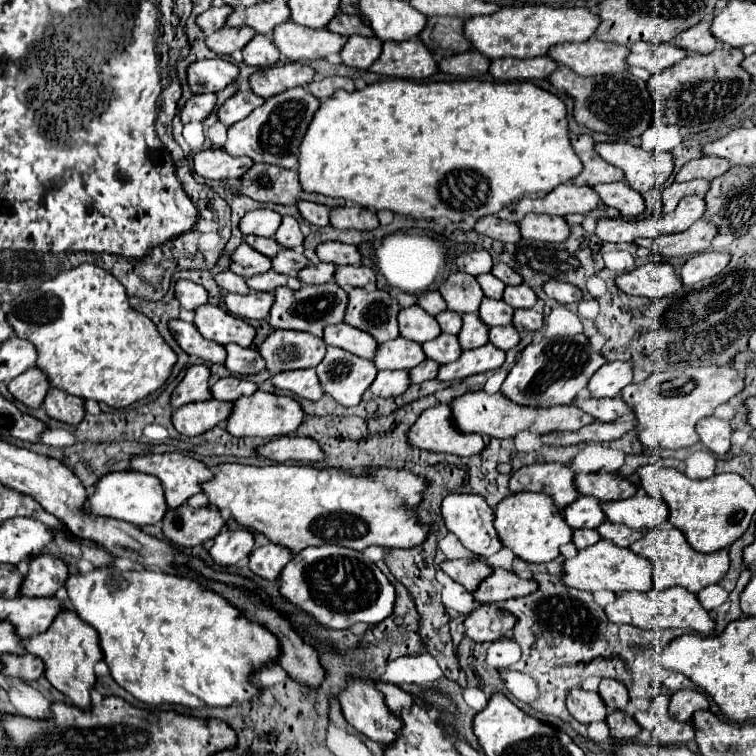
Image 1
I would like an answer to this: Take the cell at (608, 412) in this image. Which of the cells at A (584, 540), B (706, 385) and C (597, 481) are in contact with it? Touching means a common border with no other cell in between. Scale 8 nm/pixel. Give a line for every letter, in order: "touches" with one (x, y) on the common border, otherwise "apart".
A: apart
B: touches (625, 402)
C: apart

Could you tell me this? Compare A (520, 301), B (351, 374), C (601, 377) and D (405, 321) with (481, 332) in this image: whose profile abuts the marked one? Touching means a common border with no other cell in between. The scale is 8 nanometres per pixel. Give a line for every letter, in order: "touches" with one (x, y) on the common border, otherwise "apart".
A: apart
B: apart
C: apart
D: apart

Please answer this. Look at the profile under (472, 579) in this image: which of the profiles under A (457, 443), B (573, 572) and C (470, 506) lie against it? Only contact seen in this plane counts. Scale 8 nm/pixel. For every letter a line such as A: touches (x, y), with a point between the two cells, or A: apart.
A: apart
B: apart
C: touches (478, 557)

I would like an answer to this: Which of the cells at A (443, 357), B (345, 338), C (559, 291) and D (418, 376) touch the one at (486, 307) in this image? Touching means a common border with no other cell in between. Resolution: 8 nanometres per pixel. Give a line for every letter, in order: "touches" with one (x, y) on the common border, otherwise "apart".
A: apart
B: apart
C: apart
D: apart

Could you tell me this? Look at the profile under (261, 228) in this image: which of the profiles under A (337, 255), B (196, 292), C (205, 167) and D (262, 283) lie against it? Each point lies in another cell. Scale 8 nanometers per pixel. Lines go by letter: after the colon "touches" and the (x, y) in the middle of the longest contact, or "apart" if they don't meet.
A: apart
B: apart
C: apart
D: apart

